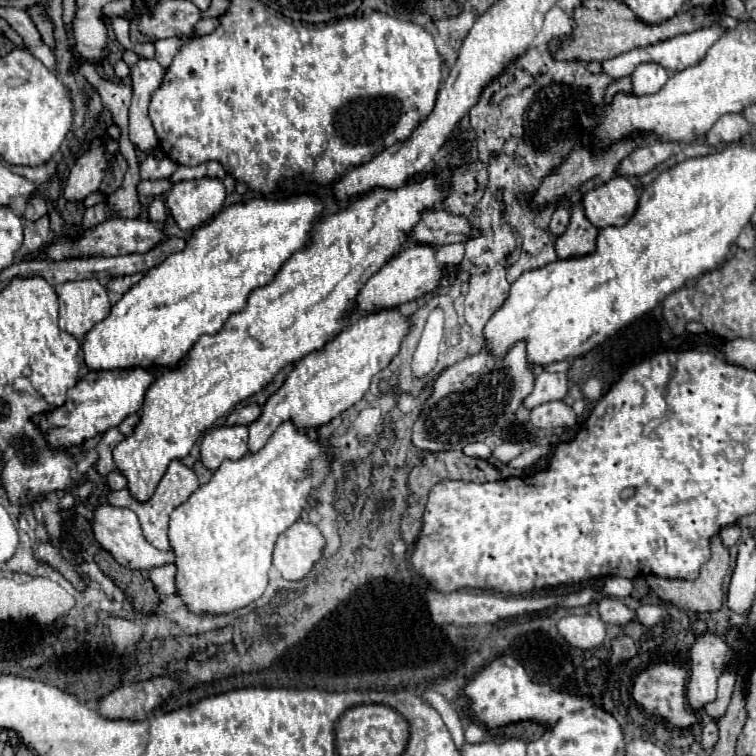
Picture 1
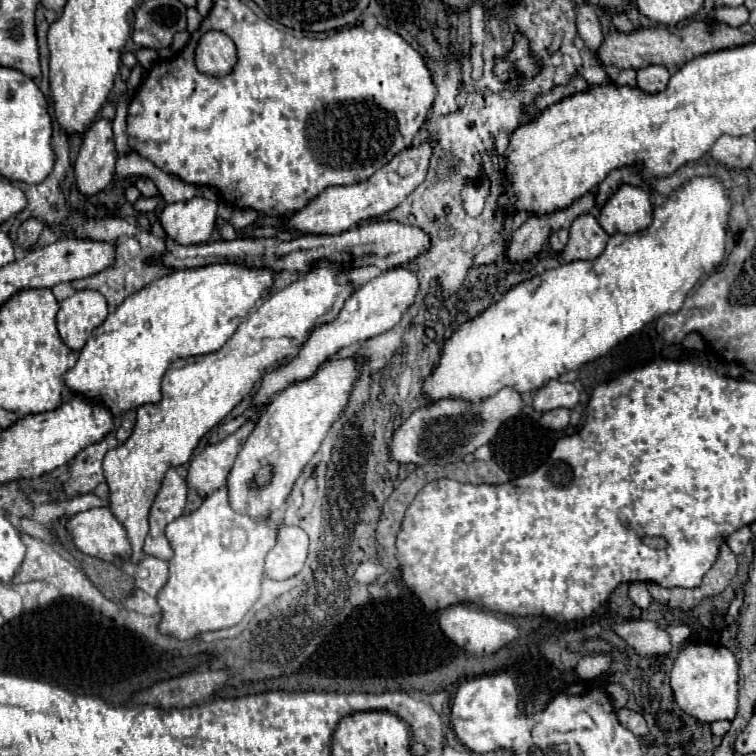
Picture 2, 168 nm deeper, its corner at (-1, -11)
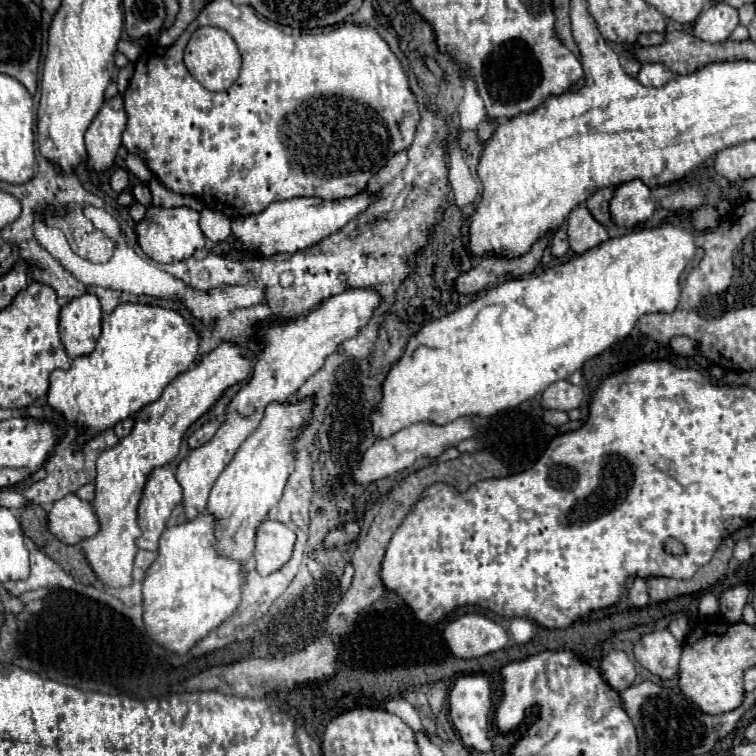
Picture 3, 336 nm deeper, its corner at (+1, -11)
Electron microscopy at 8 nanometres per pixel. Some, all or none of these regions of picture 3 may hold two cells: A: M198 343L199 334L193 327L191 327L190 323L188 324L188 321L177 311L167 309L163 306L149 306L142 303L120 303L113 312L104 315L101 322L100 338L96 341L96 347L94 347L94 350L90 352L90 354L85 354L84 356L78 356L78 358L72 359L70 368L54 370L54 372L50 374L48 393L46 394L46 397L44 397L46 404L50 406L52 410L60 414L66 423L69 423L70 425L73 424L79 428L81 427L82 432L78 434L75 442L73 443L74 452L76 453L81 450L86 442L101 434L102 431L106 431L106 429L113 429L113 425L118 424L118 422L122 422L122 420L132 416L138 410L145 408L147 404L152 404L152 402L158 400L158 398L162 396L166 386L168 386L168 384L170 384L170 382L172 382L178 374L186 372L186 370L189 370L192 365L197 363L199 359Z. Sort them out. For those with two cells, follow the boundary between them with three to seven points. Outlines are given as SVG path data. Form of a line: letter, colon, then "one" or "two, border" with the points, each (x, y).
A: one

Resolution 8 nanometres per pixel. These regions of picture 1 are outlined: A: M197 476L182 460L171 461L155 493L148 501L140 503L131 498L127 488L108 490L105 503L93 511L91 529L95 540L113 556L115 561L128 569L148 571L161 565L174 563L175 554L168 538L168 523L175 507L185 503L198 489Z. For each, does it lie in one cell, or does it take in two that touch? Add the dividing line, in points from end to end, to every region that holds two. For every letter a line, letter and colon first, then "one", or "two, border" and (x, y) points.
A: two, border (105, 503), (129, 508), (136, 515), (145, 539), (160, 550), (170, 550)

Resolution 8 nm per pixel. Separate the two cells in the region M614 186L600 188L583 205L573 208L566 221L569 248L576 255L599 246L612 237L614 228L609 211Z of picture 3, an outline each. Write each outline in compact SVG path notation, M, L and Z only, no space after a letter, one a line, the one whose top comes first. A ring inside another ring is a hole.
M614 186L600 188L594 192L594 195L588 198L588 201L585 202L585 205L589 208L589 212L592 213L592 217L609 230L614 228L613 220L609 211L609 205L614 191Z
M585 204L578 205L570 211L566 227L569 248L576 255L584 254L612 237L611 230L597 222Z

